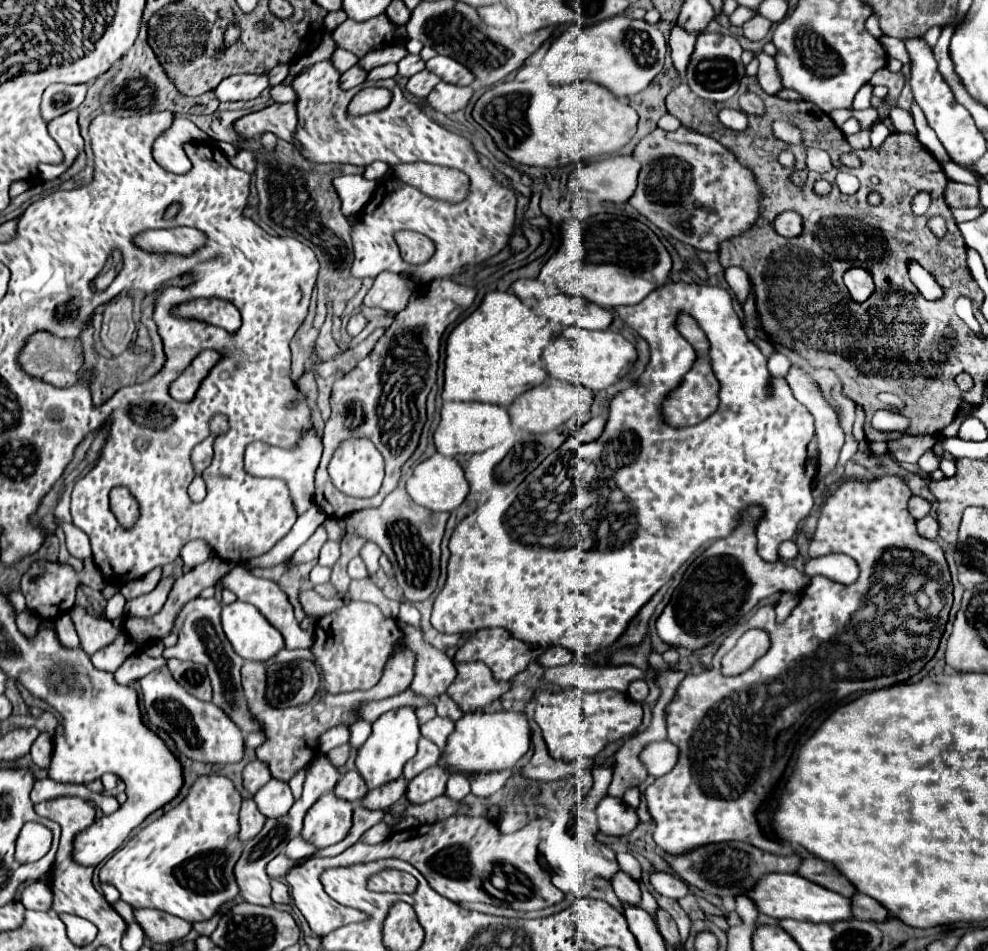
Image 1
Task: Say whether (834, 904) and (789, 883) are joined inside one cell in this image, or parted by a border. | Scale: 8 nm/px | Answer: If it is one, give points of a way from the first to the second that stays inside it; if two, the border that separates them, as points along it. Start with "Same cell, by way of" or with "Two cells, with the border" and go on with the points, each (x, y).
Same cell, by way of (811, 900)

